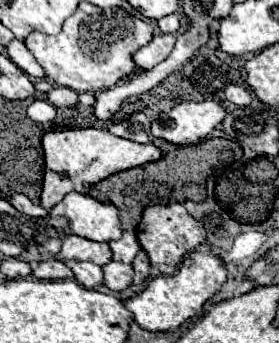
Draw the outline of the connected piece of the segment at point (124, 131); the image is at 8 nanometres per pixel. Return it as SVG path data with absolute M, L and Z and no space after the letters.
M136 112L130 118L112 124L110 132L114 136L138 142L138 144L148 144L150 142L150 118L144 112Z

